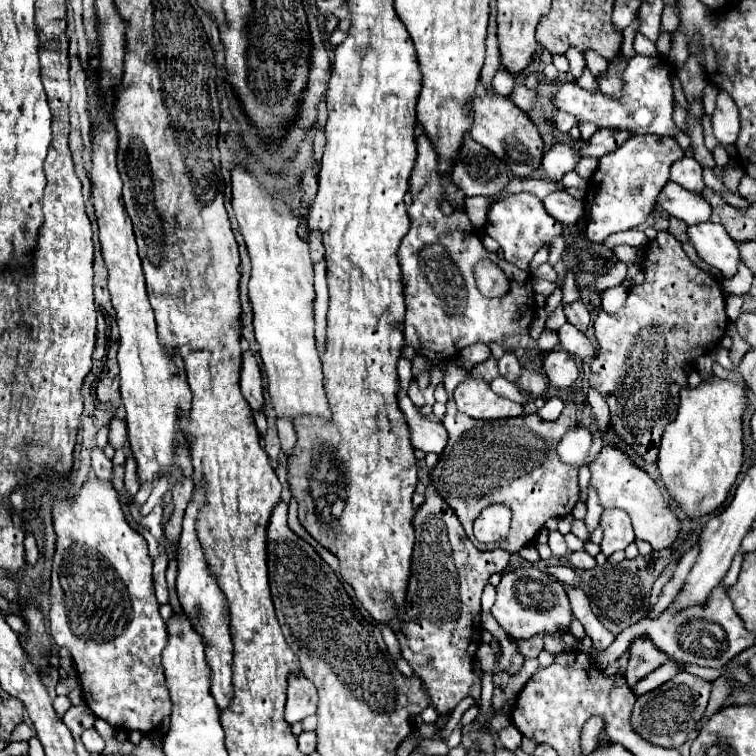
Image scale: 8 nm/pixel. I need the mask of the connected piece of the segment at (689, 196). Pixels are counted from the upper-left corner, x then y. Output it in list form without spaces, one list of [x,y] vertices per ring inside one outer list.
[[[673,181],[663,187],[657,201],[669,215],[683,219],[687,225],[709,221],[711,217],[711,205],[701,193],[691,193]]]

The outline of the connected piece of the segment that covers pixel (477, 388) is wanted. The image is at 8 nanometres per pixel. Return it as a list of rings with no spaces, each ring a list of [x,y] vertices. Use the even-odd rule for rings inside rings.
[[[471,375],[455,389],[455,403],[461,413],[475,419],[505,419],[523,415],[523,407],[519,403],[499,397],[491,391],[489,383]]]

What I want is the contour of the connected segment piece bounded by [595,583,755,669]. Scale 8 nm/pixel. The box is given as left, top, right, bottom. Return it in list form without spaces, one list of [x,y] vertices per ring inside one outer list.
[[[719,583],[719,585],[711,591],[711,597],[707,597],[707,603],[703,603],[703,605],[685,607],[685,609],[669,607],[655,619],[647,617],[647,619],[637,621],[635,625],[627,627],[625,631],[619,633],[619,637],[615,637],[615,641],[601,655],[597,655],[597,659],[595,659],[597,665],[603,669],[603,667],[607,667],[607,663],[621,657],[625,653],[625,647],[629,645],[629,641],[639,637],[641,633],[647,633],[653,639],[653,643],[675,661],[695,663],[701,667],[727,665],[737,653],[741,653],[743,649],[747,649],[755,643],[755,635],[743,627],[743,621],[735,613],[733,603],[727,595],[727,589],[723,587],[723,583]]]

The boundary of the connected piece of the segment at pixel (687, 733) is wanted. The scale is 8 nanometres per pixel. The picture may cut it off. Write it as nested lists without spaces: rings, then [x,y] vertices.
[[[685,671],[677,673],[673,679],[669,679],[661,687],[637,697],[637,703],[635,703],[633,715],[631,715],[631,723],[633,723],[635,731],[655,745],[679,749],[691,735],[697,733],[699,721],[705,717],[711,687],[713,685],[709,681],[705,681],[697,675],[685,673]]]

